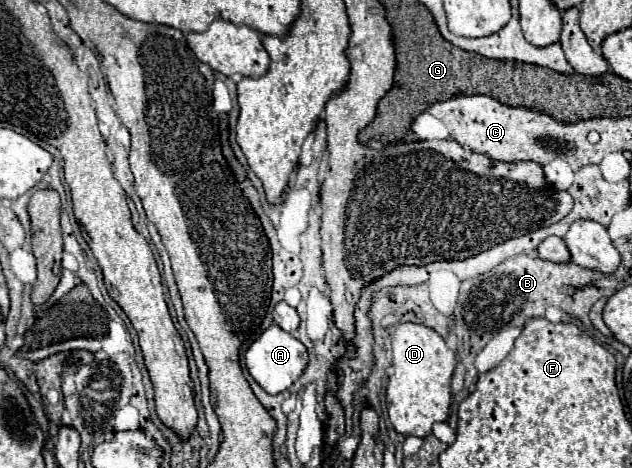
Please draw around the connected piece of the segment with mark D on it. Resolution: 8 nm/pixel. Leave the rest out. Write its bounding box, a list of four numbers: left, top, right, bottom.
[386,324,456,438]

